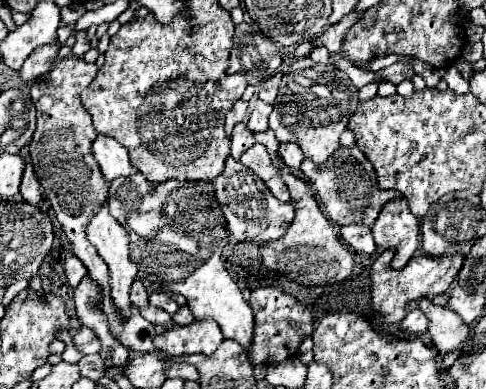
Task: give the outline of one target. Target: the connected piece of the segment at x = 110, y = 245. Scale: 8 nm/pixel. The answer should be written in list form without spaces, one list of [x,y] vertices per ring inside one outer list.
[[[103,207],[89,223],[87,227],[87,239],[97,247],[99,255],[103,257],[103,261],[107,263],[109,267],[109,285],[111,285],[111,299],[113,299],[113,305],[121,311],[121,317],[127,317],[129,315],[129,309],[131,309],[131,299],[129,299],[129,289],[131,289],[131,283],[137,275],[137,265],[131,261],[129,257],[129,235],[127,231],[109,215],[107,207]]]

